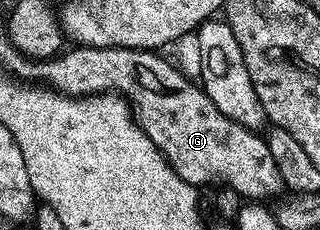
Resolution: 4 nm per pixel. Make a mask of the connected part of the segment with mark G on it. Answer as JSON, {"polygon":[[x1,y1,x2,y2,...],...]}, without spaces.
{"polygon":[[76,46,71,50,75,51,68,50,62,57,56,57,42,64,43,75,52,82,50,84,72,97,111,89,107,87,117,87,121,90,118,92,124,93,134,103,140,126,159,146,160,151,167,156,171,167,185,182,193,184,196,189,202,188,202,183,218,182,219,185,233,188,247,201,271,201,267,199,284,194,283,178,277,169,273,153,269,153,266,138,225,117,225,113,221,113,221,109,217,109,217,105,209,101,202,86,198,82,190,83,169,60,159,56,162,54,155,51,132,51,130,47]]}

